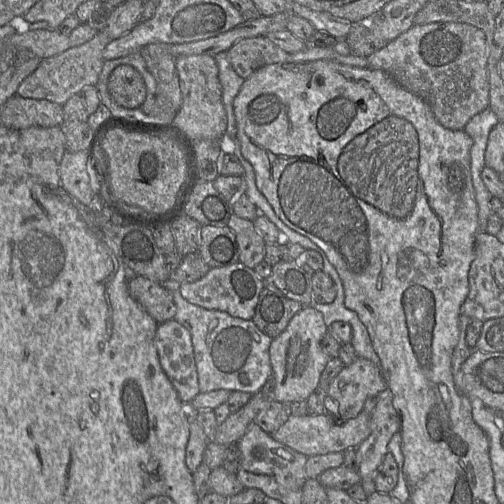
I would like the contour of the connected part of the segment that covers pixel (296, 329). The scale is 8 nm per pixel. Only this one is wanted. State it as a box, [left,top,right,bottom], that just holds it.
[269,306,331,404]

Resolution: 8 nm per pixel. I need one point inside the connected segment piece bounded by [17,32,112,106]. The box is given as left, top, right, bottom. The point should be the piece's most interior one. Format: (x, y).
(56, 79)

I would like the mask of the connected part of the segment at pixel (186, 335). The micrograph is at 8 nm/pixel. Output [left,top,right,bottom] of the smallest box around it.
[154,319,199,402]

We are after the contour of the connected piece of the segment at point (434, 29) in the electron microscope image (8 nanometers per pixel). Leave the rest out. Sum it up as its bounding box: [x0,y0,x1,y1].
[368,24,489,130]

